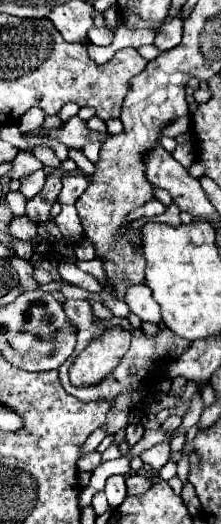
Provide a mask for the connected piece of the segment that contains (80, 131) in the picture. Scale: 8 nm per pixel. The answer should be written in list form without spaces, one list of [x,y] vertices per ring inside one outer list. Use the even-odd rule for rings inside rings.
[[[73,116],[69,118],[61,128],[37,128],[33,132],[27,132],[23,134],[23,138],[29,138],[29,136],[37,136],[37,138],[49,138],[49,140],[57,140],[61,144],[65,144],[67,148],[77,148],[81,150],[85,144],[89,142],[105,142],[109,134],[99,134],[95,130],[89,130],[87,124],[79,118],[79,116]]]

